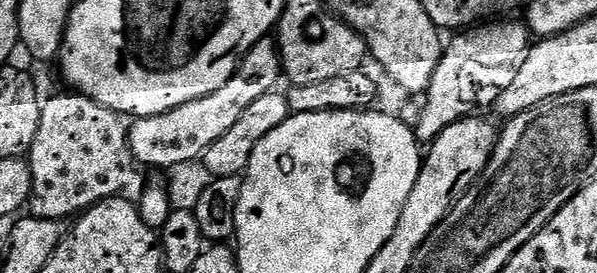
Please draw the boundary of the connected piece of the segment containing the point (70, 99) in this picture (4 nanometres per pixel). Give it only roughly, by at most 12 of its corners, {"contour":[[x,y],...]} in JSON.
{"contour":[[41,106],[32,218],[74,219],[137,170],[126,114]]}

